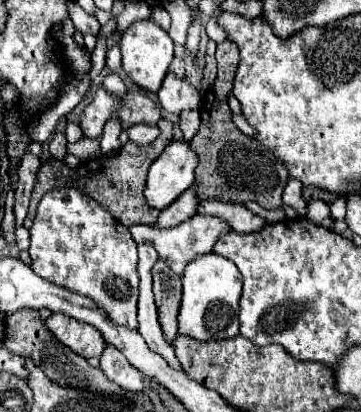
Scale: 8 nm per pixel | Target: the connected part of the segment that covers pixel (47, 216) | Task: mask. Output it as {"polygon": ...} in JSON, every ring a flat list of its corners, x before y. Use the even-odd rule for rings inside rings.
{"polygon":[[75,188,49,190,37,206,37,216,29,234,29,256,35,274,57,286,67,286,77,294,89,296,111,316,113,322,137,328,137,244,129,230,121,222,115,222,103,206,95,204,93,198,79,194]]}

